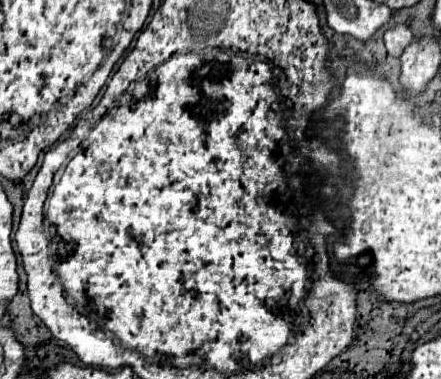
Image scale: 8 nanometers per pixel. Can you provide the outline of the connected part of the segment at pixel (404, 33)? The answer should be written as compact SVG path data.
M396 24L394 28L388 28L384 32L384 44L386 44L386 50L390 56L394 58L400 58L404 48L412 42L412 32L406 24Z

